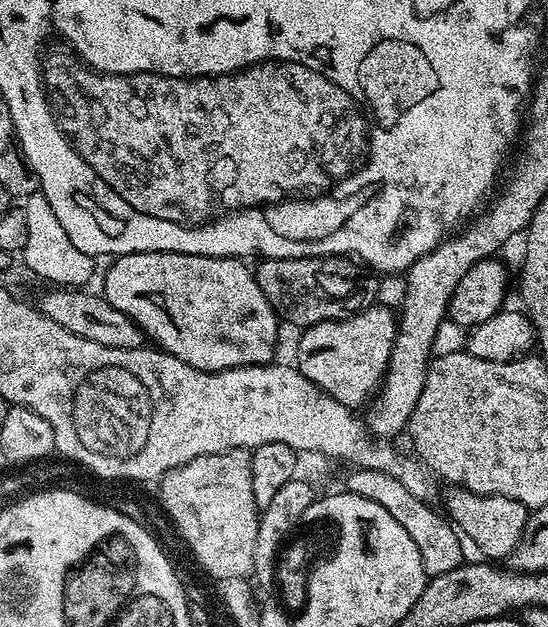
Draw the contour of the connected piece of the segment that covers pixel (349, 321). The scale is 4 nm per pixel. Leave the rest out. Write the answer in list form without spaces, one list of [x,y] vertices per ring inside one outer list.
[[[367,306],[361,312],[345,316],[342,320],[314,324],[299,335],[302,337],[298,340],[296,367],[304,374],[304,378],[308,378],[317,388],[336,398],[336,402],[340,402],[345,408],[361,409],[377,393],[382,377],[386,375],[388,358],[392,354],[396,333],[398,333],[398,326],[395,313],[381,306]]]

